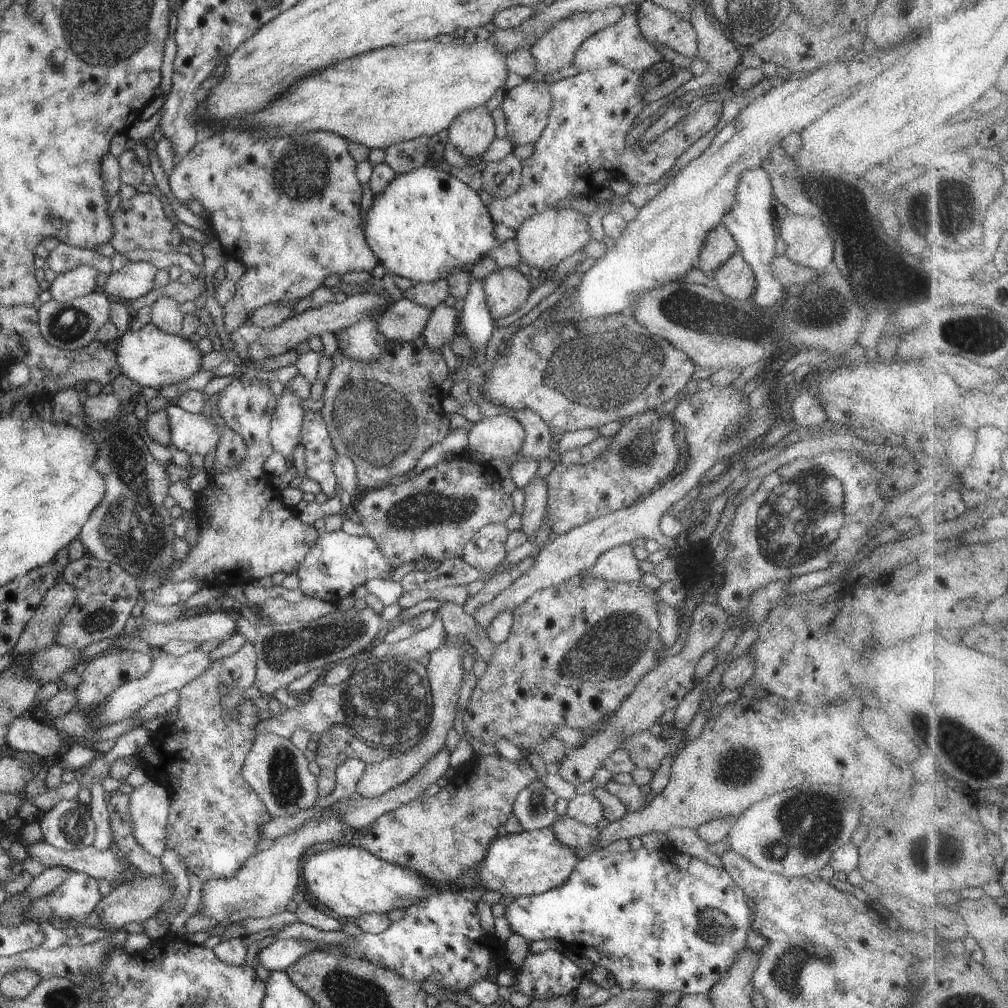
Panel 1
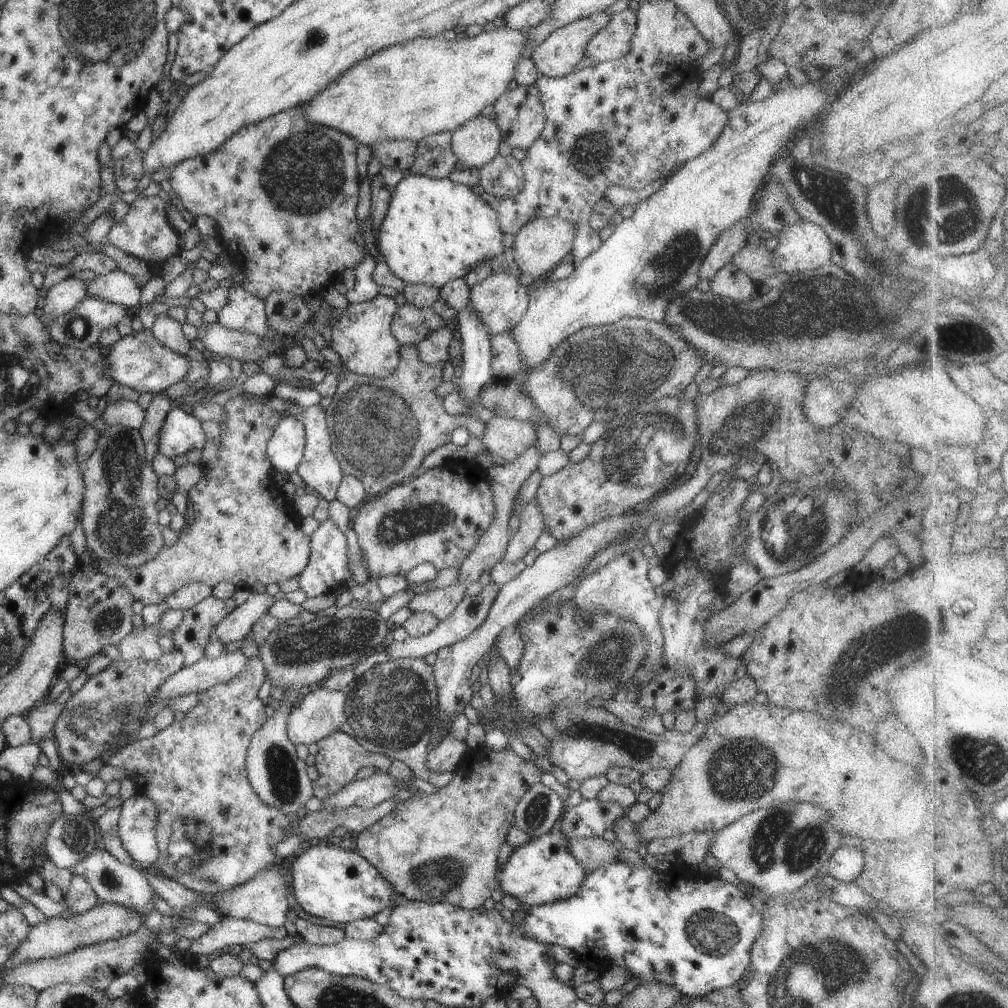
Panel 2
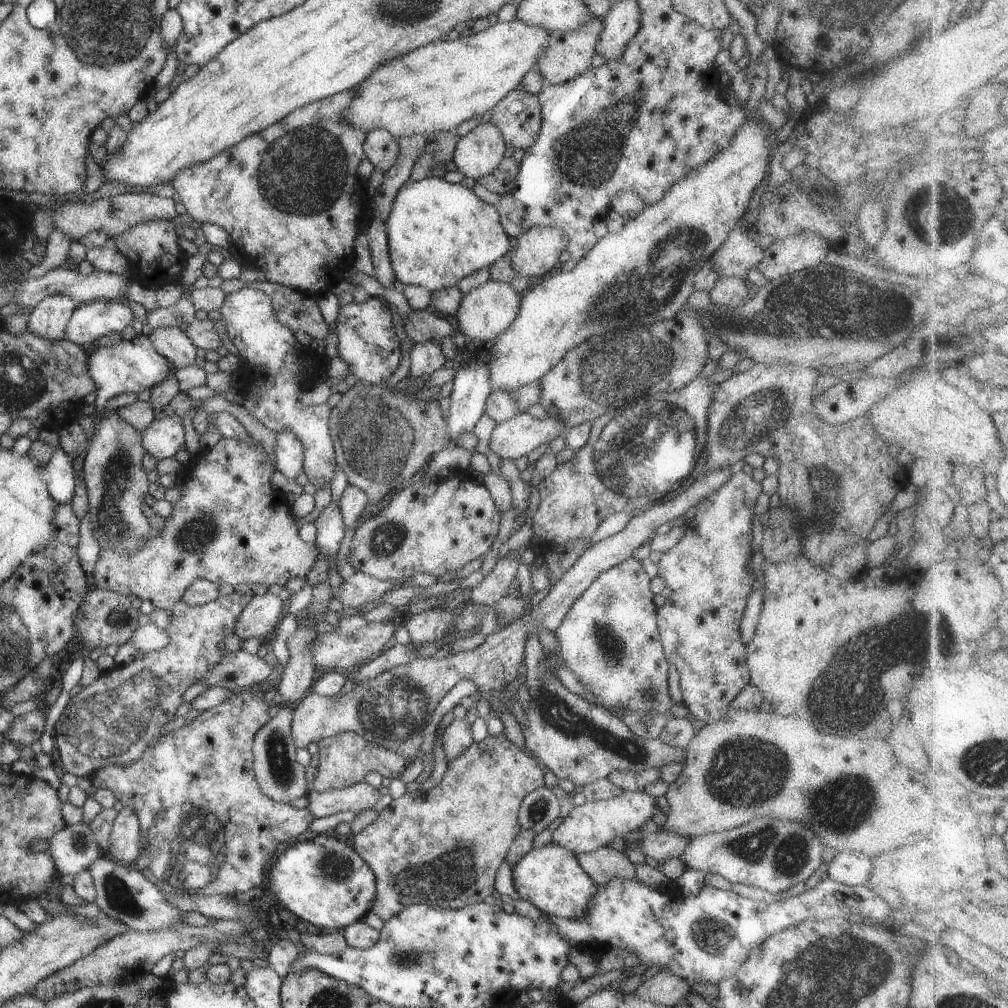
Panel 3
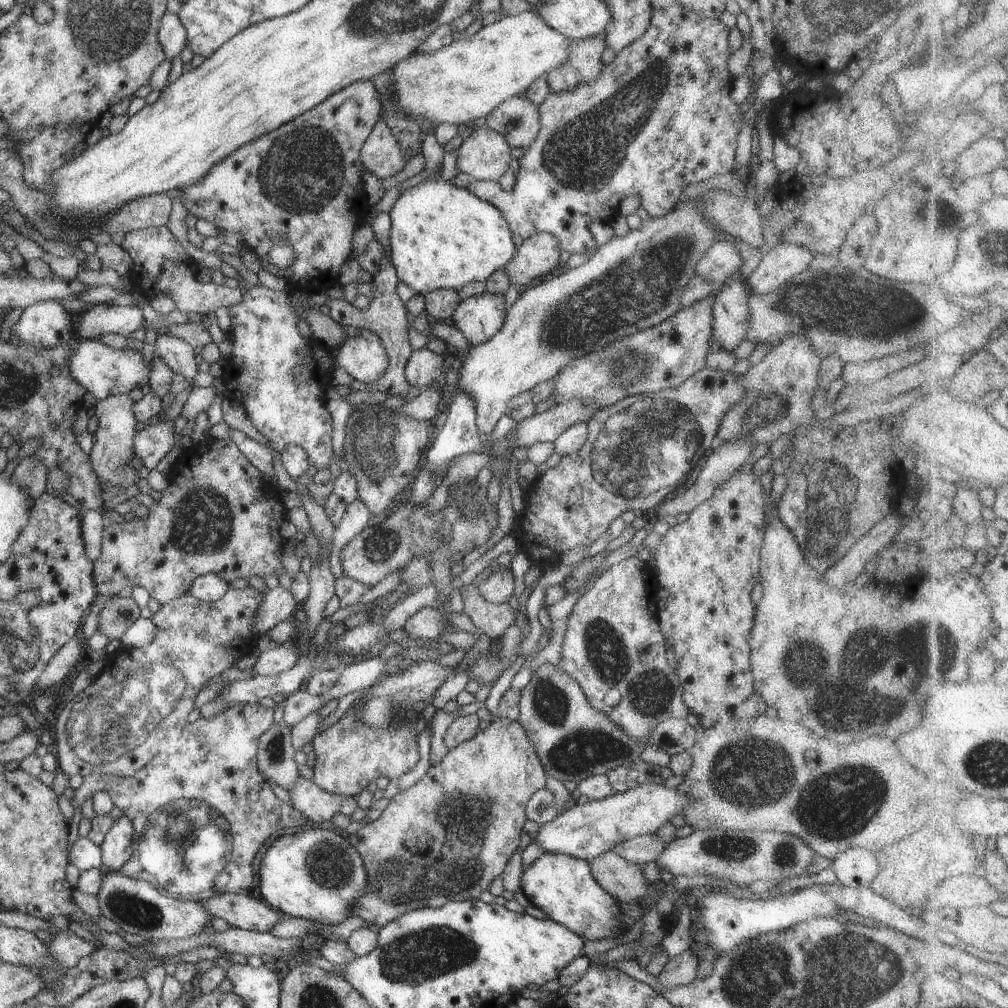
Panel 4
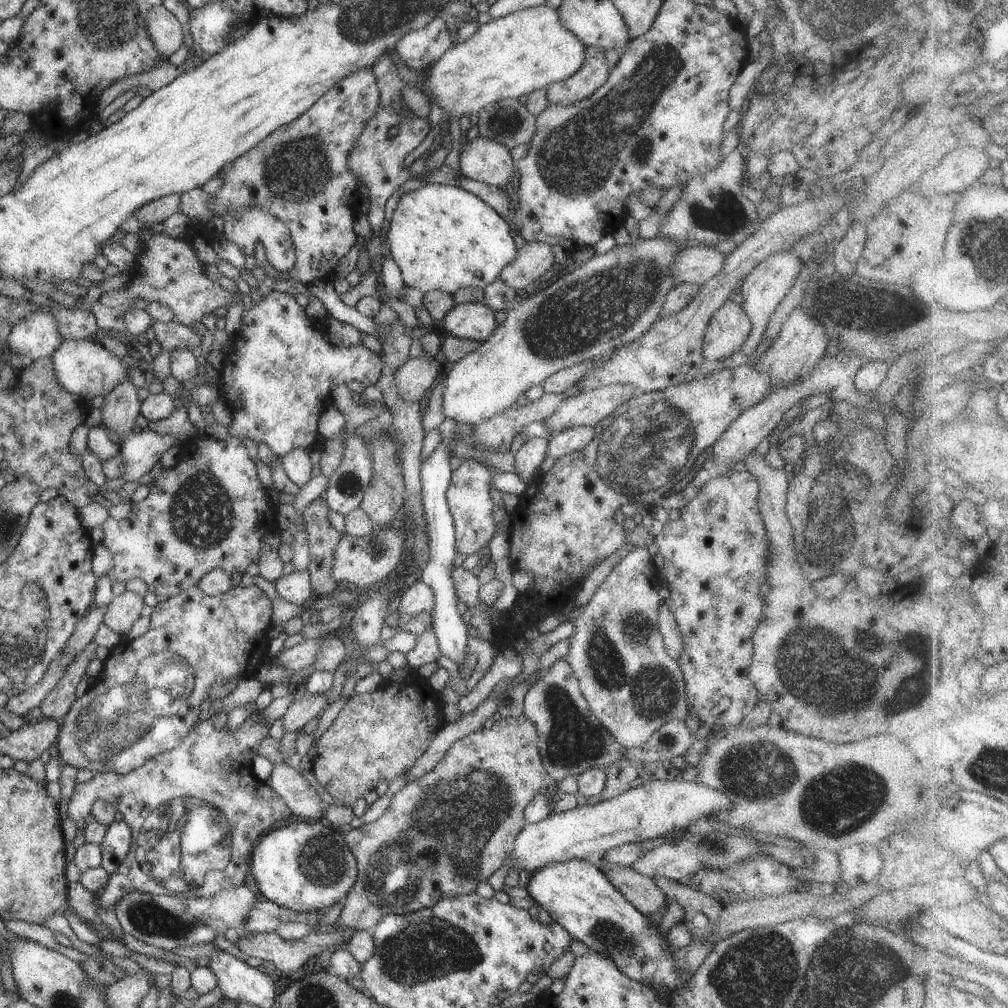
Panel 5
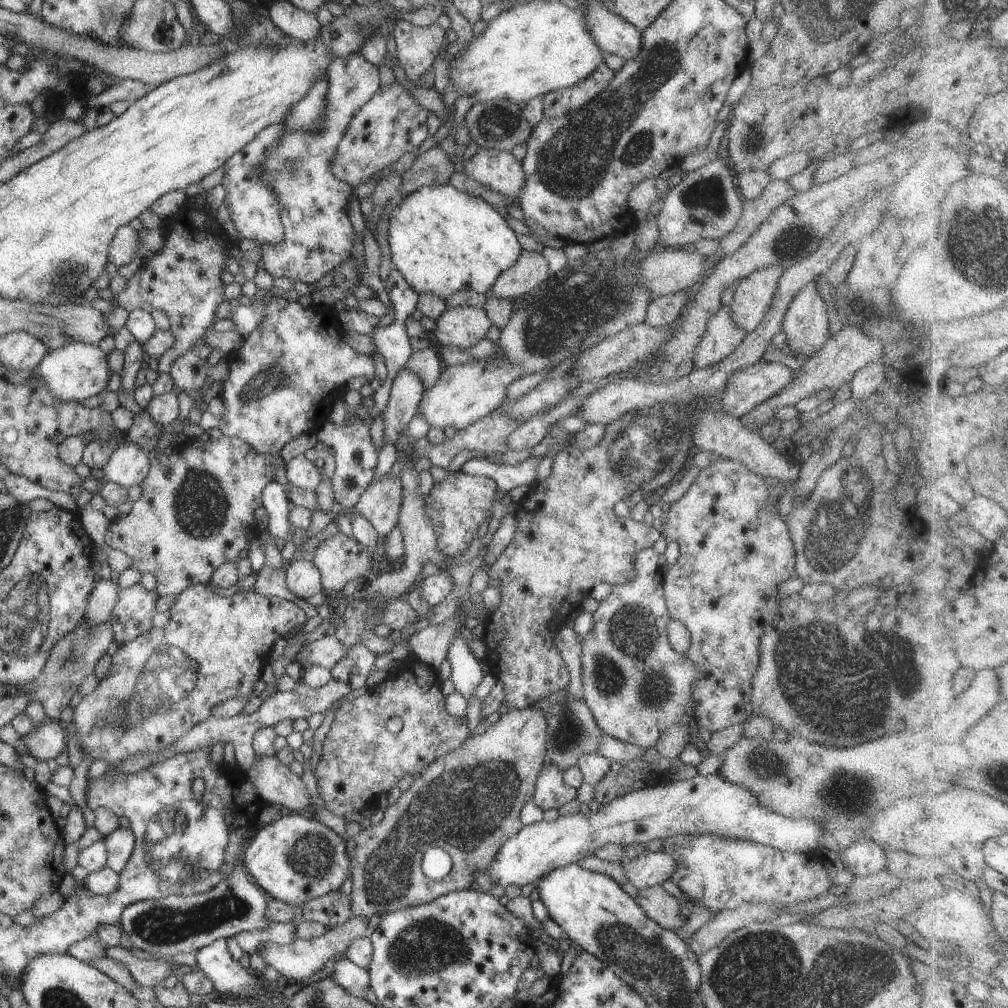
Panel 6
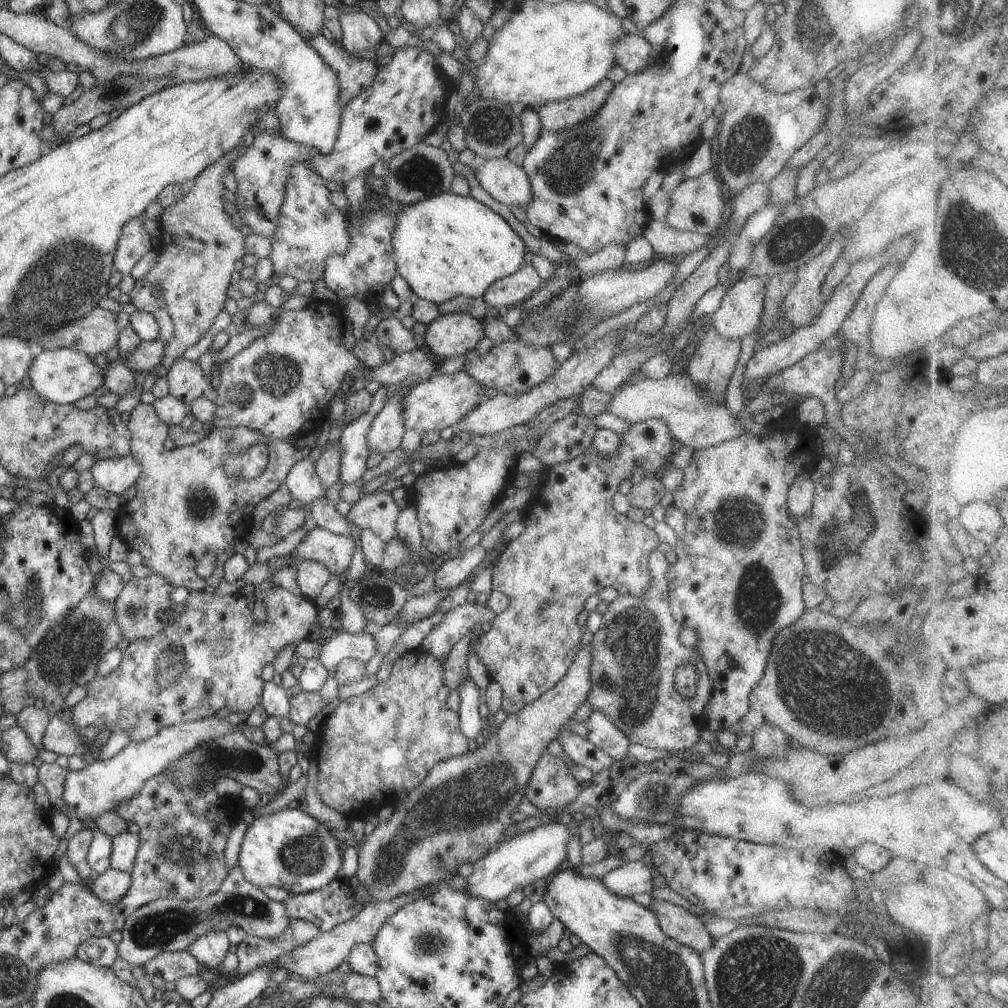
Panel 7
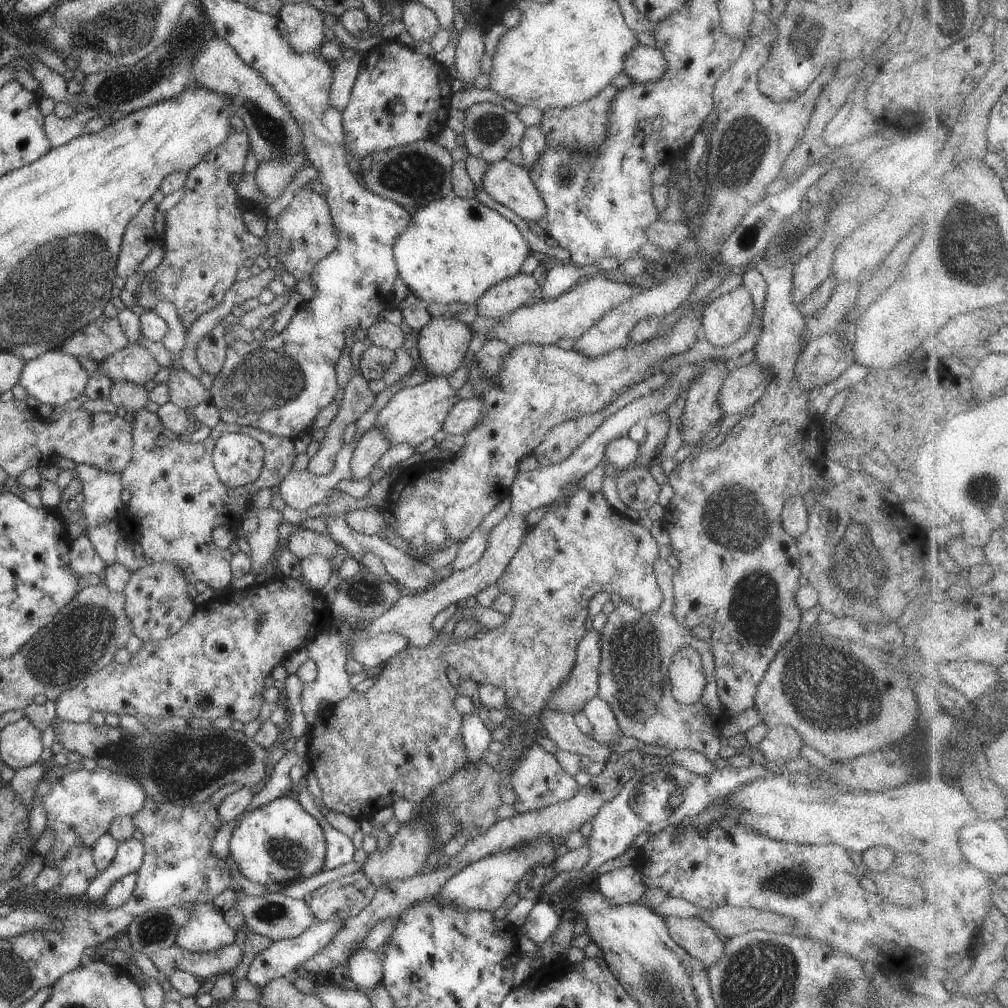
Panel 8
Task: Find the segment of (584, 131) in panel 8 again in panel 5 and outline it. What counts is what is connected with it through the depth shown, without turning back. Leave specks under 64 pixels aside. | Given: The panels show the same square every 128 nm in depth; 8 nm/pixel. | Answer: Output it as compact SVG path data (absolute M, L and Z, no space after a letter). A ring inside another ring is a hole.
M597 46L585 48L582 66L568 78L550 83L547 87L549 105L577 103L590 96L608 78L609 69L604 57L605 50Z

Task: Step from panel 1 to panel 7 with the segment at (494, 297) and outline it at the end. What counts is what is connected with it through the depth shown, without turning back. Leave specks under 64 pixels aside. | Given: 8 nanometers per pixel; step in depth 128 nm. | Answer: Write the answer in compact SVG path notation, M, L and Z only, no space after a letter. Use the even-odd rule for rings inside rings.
M468 313L440 314L429 325L425 332L424 344L440 358L448 359L474 350L478 341L485 336L484 320L478 320Z

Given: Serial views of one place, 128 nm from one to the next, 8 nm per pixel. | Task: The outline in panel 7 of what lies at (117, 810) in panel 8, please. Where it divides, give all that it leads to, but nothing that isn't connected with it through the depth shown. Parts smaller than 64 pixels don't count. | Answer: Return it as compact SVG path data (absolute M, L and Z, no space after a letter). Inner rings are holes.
M212 715L199 721L184 721L164 727L156 735L143 741L130 741L110 760L95 760L79 771L68 770L64 785L64 802L74 808L82 822L84 818L92 818L95 821L104 811L115 810L122 801L134 798L145 780L162 773L175 759L188 754L202 743L238 731L241 726Z

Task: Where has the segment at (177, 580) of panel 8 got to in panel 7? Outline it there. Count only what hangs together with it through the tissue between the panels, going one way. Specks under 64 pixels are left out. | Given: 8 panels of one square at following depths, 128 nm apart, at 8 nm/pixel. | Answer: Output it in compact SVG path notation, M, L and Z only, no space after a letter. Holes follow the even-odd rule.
M156 573L143 579L132 577L124 585L115 600L115 619L124 638L129 641L149 639L168 624L163 621L163 614L174 605L170 602L170 592L173 588L168 579Z

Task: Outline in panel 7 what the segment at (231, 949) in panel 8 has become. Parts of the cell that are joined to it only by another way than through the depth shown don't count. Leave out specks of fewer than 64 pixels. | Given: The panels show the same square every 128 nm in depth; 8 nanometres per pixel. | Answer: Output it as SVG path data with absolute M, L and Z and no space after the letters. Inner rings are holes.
M174 951L157 954L143 964L144 974L152 978L160 974L165 982L176 982L179 978L195 975L204 966L189 951Z

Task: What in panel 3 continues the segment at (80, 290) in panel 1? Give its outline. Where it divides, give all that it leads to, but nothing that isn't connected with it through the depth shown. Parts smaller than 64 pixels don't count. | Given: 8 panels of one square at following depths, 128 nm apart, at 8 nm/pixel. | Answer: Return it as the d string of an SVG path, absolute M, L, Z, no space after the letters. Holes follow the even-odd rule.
M55 294L44 297L29 314L27 328L51 341L66 339L66 323L79 305L68 295Z

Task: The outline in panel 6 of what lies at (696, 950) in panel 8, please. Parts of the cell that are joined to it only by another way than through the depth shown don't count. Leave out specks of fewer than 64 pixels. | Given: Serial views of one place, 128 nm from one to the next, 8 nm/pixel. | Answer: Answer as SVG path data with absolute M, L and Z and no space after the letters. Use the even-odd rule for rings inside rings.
M660 885L638 889L635 901L640 908L662 928L674 931L686 921L680 918L681 904Z

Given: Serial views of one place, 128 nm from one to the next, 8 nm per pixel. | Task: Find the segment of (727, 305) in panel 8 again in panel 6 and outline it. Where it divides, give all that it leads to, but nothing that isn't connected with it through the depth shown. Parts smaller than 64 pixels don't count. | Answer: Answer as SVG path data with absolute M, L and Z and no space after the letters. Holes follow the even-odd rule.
M778 265L755 270L733 288L734 299L729 306L731 317L747 333L752 332L762 322L785 270Z

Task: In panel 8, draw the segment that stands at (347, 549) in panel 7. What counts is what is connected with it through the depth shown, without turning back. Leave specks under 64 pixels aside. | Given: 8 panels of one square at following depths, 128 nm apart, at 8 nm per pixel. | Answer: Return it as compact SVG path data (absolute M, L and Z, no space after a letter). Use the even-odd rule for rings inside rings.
M298 529L289 537L289 551L302 560L310 555L320 555L332 560L339 543L328 533L317 533L311 529Z

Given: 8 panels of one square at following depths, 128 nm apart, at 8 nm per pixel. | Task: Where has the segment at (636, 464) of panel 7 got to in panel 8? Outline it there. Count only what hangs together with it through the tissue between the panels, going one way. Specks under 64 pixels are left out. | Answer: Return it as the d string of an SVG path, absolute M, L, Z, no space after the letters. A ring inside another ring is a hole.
M577 483L570 485L572 496L570 495L570 498L568 497L568 500L564 504L552 505L538 524L529 526L521 538L522 544L516 549L515 555L509 560L508 566L495 582L495 586L498 587L500 593L510 595L515 600L512 612L498 628L489 629L488 632L484 633L482 638L474 637L467 641L458 640L458 642L453 637L447 638L444 633L438 632L429 645L424 647L408 646L387 660L386 667L376 677L377 680L374 686L366 690L366 692L350 691L350 694L346 698L343 698L336 704L329 704L328 707L317 713L314 724L309 726L309 747L304 761L306 762L307 770L314 772L318 779L323 796L322 804L325 804L329 810L333 810L335 813L342 812L342 814L346 814L361 822L363 820L372 820L374 814L381 808L392 806L399 798L413 799L415 803L420 804L426 798L429 798L429 794L434 787L448 780L460 767L464 767L469 762L469 754L464 744L461 731L463 716L456 710L453 703L458 694L446 676L446 670L450 666L454 670L457 670L462 678L471 678L480 685L494 685L501 688L508 698L507 706L513 708L516 712L520 712L520 714L528 717L538 716L544 710L546 701L550 698L552 692L568 678L574 666L578 643L587 633L586 623L590 620L588 602L590 602L594 594L598 594L600 591L619 594L622 601L633 604L645 613L656 610L660 606L663 594L661 588L658 586L653 565L654 561L659 557L658 549L660 545L658 545L654 536L652 536L646 527L643 527L638 522L633 522L625 514L612 507L606 501L601 490L590 492L587 489L577 487Z

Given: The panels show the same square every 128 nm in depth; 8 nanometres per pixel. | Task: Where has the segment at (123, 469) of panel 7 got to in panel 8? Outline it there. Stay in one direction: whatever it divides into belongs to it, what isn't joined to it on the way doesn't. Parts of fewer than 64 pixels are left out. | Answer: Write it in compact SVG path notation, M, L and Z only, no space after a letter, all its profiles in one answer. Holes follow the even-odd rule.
M76 462L74 472L83 482L85 502L80 509L86 520L84 524L66 524L71 541L86 533L86 526L100 526L114 520L124 506L120 499L120 492L124 489L122 473L107 471L84 462Z

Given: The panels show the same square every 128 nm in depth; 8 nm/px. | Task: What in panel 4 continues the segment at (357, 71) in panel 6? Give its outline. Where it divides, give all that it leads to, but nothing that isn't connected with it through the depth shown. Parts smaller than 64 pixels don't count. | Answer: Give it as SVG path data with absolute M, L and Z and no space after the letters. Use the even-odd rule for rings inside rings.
M371 79L359 80L346 86L343 90L332 94L311 110L301 113L293 120L282 124L279 128L264 134L257 140L240 146L237 151L232 152L232 155L227 155L226 158L220 160L220 163L217 163L203 179L198 180L195 184L192 184L192 186L188 186L188 188L182 188L184 207L186 207L189 214L193 214L197 219L204 219L211 222L213 226L216 226L220 230L235 230L236 233L240 233L241 239L246 244L244 247L256 253L256 256L261 260L262 268L270 272L270 274L274 274L274 276L285 278L291 287L297 288L297 284L302 284L302 282L304 282L304 284L308 282L308 284L312 284L312 286L322 286L322 284L326 284L326 282L330 282L330 280L333 280L338 286L340 266L352 258L352 236L354 236L354 230L359 227L358 218L355 218L355 201L360 194L364 192L364 167L360 159L360 150L366 143L370 132L372 132L374 124L382 119L381 102L379 93L376 91ZM282 240L294 249L296 256L290 263L290 266L279 269L276 265L272 265L269 262L268 253L273 245L277 245Z

